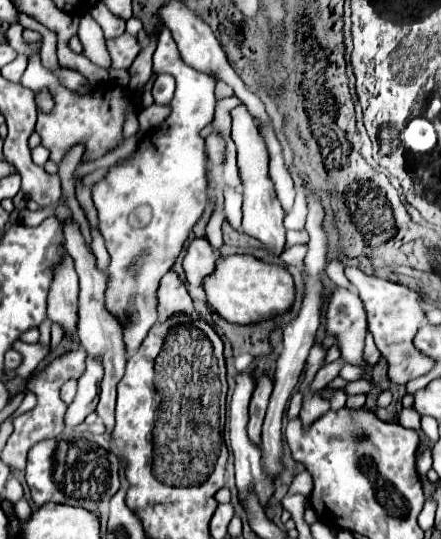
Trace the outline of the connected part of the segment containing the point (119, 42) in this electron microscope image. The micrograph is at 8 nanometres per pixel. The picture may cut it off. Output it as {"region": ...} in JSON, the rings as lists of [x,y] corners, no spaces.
{"region":[[[127,32],[121,34],[121,36],[117,36],[117,38],[113,38],[113,40],[111,38],[105,40],[105,46],[107,46],[109,54],[111,54],[113,68],[129,68],[133,64],[135,56],[141,50],[137,38],[131,36],[131,34],[127,34]]]}

